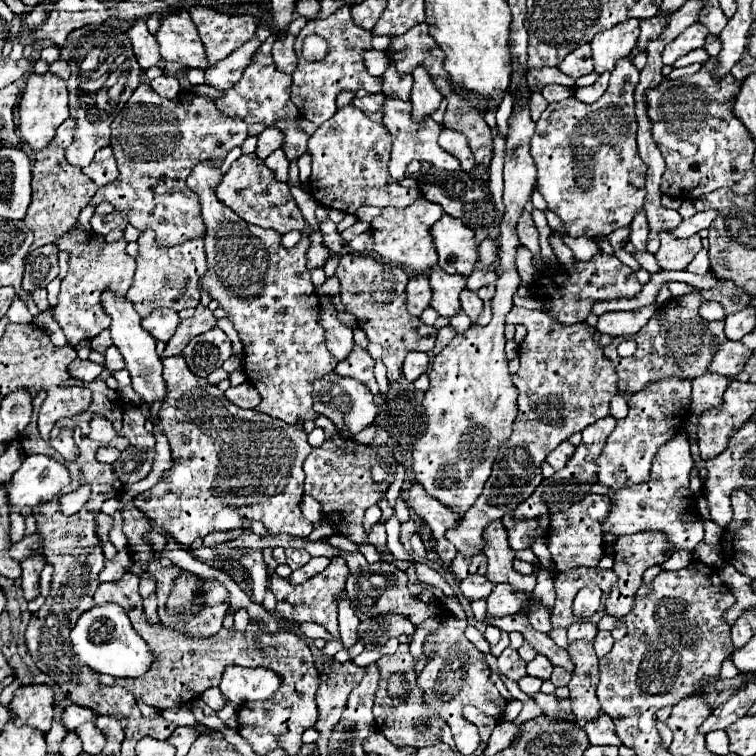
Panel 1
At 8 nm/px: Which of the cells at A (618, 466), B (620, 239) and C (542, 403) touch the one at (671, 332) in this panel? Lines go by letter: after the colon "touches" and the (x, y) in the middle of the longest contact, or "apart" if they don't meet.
A: touches (663, 378)
B: apart
C: touches (613, 369)

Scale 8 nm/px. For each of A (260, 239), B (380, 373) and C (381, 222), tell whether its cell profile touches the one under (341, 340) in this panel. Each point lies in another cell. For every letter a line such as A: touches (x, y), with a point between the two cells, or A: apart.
A: touches (324, 336)
B: apart
C: apart

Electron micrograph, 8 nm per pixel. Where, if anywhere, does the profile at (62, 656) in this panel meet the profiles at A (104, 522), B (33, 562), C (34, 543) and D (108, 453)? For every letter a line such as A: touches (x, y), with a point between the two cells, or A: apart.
A: touches (96, 528)
B: touches (43, 555)
C: touches (41, 538)
D: touches (97, 459)

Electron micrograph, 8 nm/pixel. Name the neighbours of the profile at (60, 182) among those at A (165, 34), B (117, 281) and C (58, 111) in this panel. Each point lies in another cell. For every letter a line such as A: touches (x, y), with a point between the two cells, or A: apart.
A: apart
B: touches (63, 234)
C: touches (53, 137)

